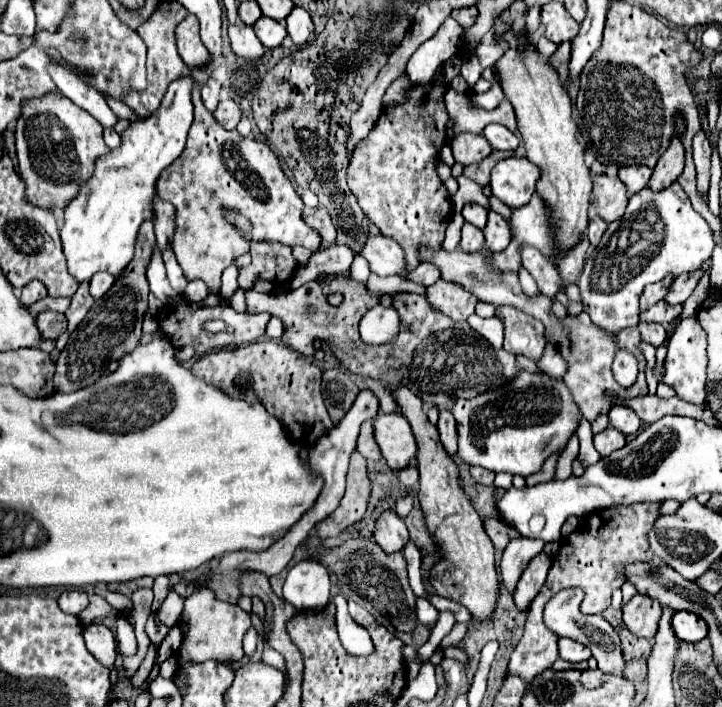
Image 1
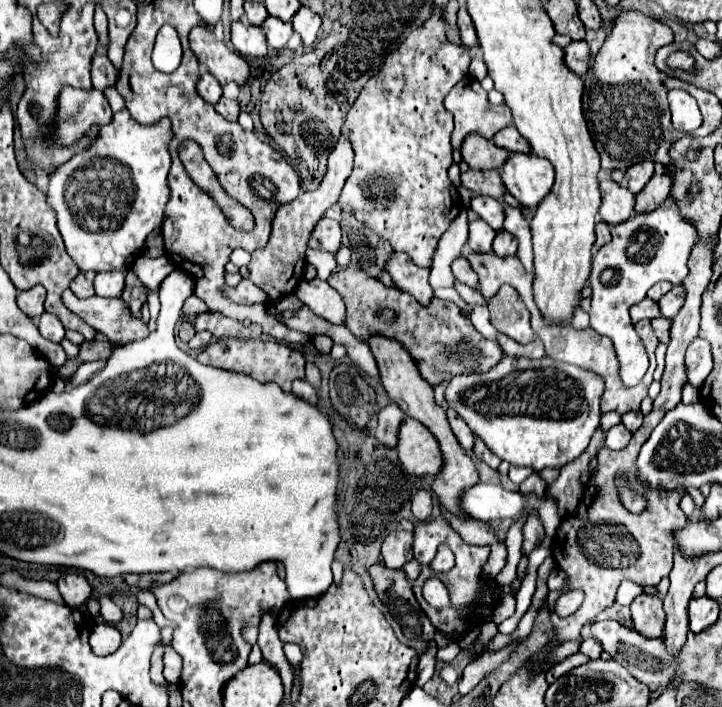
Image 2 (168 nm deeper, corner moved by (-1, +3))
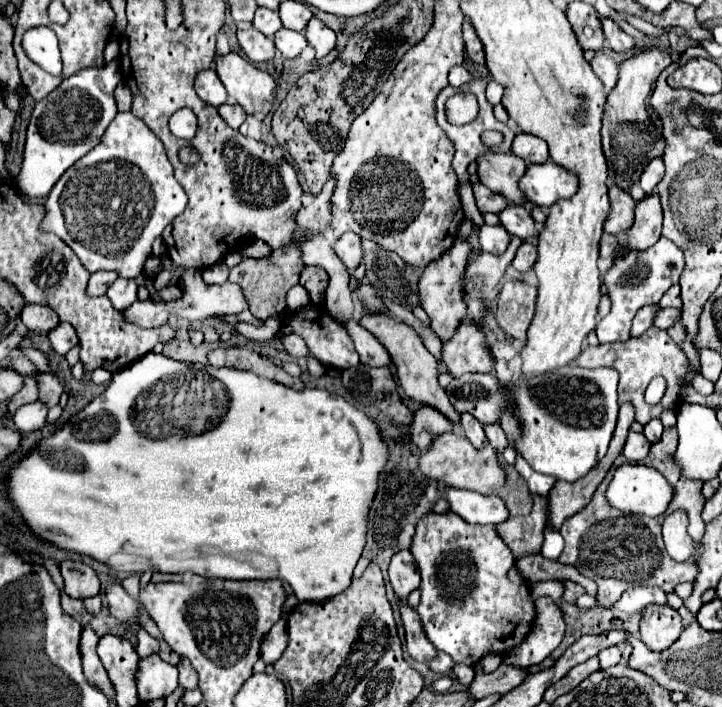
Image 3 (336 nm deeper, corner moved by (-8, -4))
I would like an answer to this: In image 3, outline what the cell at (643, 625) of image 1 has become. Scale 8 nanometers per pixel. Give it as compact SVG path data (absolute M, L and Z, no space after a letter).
M651 604L643 610L641 618L641 640L655 652L667 650L683 632L681 616L671 606Z

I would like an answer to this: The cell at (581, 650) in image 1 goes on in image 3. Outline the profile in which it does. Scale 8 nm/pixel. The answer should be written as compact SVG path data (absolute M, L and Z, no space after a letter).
M615 646L615 648L605 648L605 650L599 654L599 660L601 660L601 668L615 666L615 664L621 660L621 650L619 650L619 646Z

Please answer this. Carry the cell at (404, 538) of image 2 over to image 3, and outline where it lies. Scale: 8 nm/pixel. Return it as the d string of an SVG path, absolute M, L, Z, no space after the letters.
M401 550L391 558L389 564L389 580L391 586L401 602L407 600L407 596L419 588L419 570L413 564L413 556L409 550Z

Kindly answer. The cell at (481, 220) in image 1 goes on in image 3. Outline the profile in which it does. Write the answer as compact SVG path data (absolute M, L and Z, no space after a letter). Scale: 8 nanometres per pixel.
M511 204L511 206L507 206L507 208L499 214L499 218L501 218L503 228L505 228L511 236L517 236L517 238L521 238L521 240L529 240L529 238L535 238L535 236L539 234L537 228L535 228L533 218L531 218L531 214L529 214L529 210L523 208L523 206Z

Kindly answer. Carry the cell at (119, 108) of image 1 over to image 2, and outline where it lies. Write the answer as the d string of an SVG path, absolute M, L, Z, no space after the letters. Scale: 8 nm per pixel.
M96 53L92 59L92 87L104 91L108 87L114 87L116 81L118 81L118 69L106 55Z

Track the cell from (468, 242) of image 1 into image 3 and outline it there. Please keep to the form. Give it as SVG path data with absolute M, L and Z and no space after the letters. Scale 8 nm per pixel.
M483 226L479 230L479 244L485 252L491 252L491 254L503 254L507 250L511 242L511 236L509 232L503 228L503 226Z

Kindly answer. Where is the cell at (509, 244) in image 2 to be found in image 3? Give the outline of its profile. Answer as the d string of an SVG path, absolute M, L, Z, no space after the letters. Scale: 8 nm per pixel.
M523 242L515 254L515 260L513 260L513 266L519 270L519 272L527 272L533 268L537 260L537 246L533 242Z

